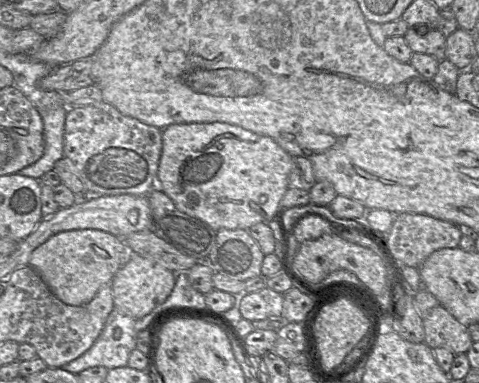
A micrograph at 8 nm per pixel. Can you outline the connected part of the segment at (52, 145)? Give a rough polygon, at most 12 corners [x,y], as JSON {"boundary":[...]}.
{"boundary":[[69,107],[39,112],[44,153],[16,174],[40,180],[64,157],[64,127]]}

